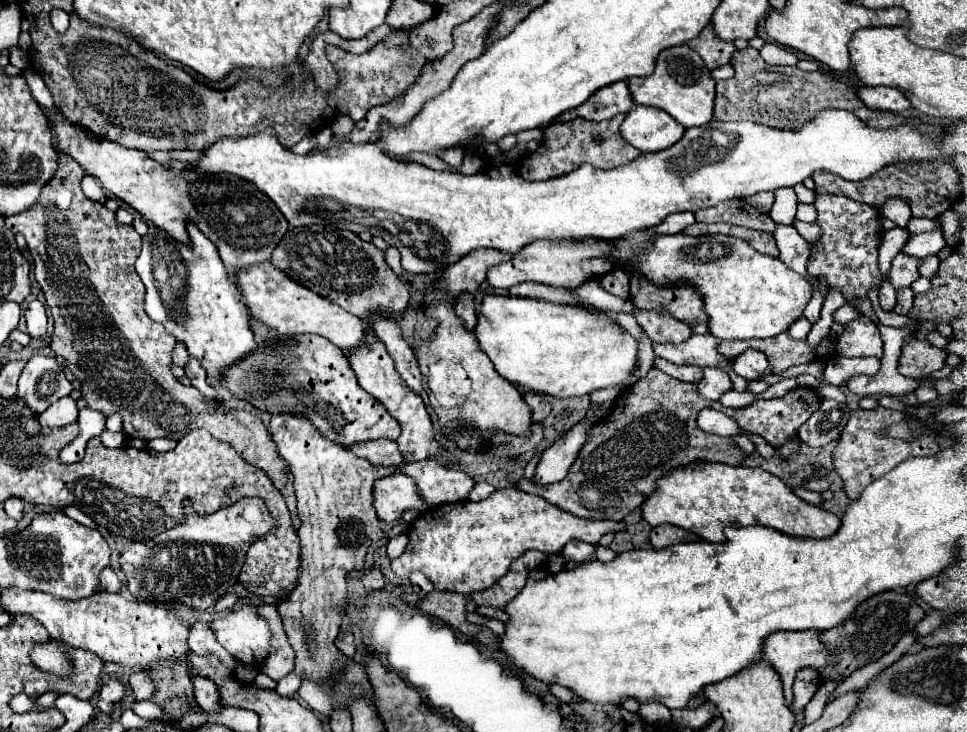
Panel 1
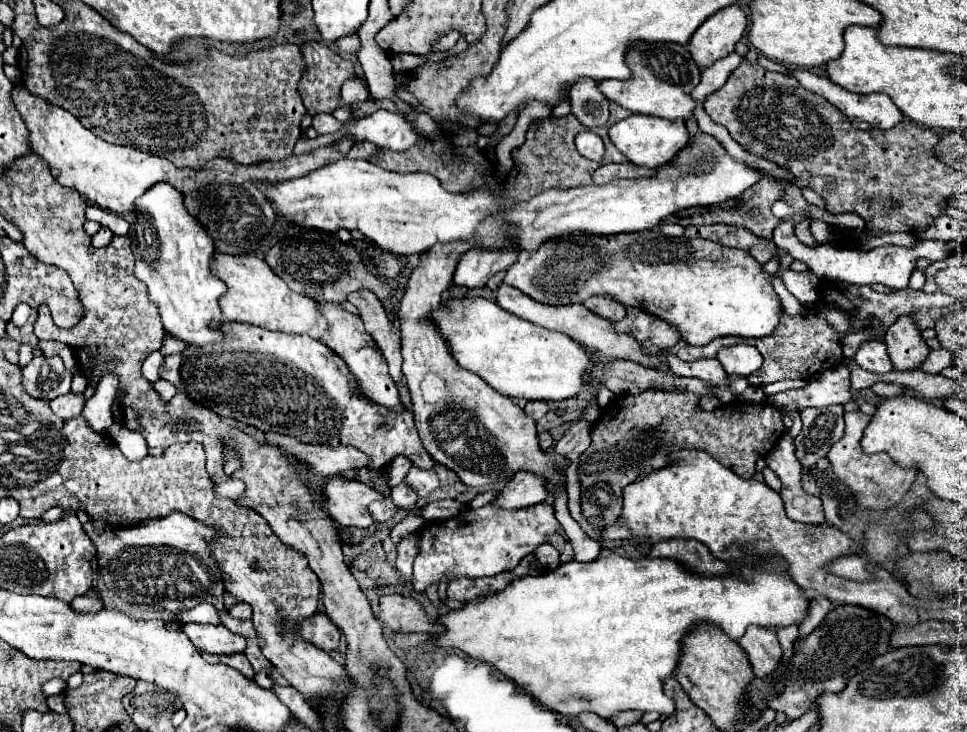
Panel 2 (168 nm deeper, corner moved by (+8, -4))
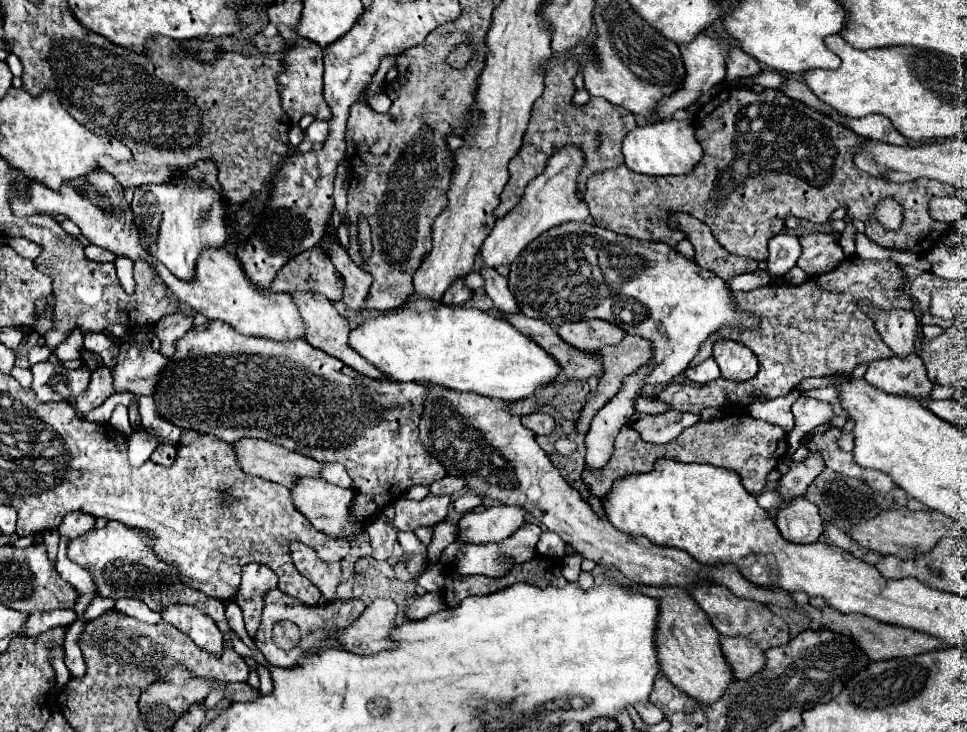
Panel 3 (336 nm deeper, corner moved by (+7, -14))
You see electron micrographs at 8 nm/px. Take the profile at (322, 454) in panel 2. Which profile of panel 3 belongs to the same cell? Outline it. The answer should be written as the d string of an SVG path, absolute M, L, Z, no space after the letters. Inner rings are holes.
M243 438L243 440L237 440L231 444L233 450L235 450L235 456L237 456L237 464L239 468L247 474L247 476L259 476L259 478L265 478L269 482L277 482L277 484L283 484L287 488L293 488L295 482L299 478L305 478L305 476L311 476L311 478L317 478L319 476L319 470L321 470L321 464L313 458L307 458L303 454L297 454L297 452L291 452L283 446L277 446L273 442L267 442L267 440L253 440L253 438Z

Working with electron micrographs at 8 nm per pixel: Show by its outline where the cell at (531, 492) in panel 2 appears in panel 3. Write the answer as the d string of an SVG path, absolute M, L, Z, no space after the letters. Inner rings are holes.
M493 506L463 514L457 528L457 540L467 544L501 542L525 524L525 508L519 506Z

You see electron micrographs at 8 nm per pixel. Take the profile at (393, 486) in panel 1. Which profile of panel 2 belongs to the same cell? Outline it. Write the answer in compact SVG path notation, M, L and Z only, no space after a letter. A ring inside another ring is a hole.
M328 476L328 482L322 490L326 496L326 512L330 512L332 520L340 526L368 528L372 524L368 506L376 500L388 500L386 494L368 484L332 476Z

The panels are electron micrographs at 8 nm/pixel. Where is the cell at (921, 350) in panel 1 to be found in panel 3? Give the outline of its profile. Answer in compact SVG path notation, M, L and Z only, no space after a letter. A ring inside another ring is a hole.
M861 300L861 308L873 316L873 324L881 334L881 340L893 350L897 356L907 356L913 352L913 342L917 336L917 318L911 310L893 310L893 312L877 312L877 308L869 308L865 300Z

